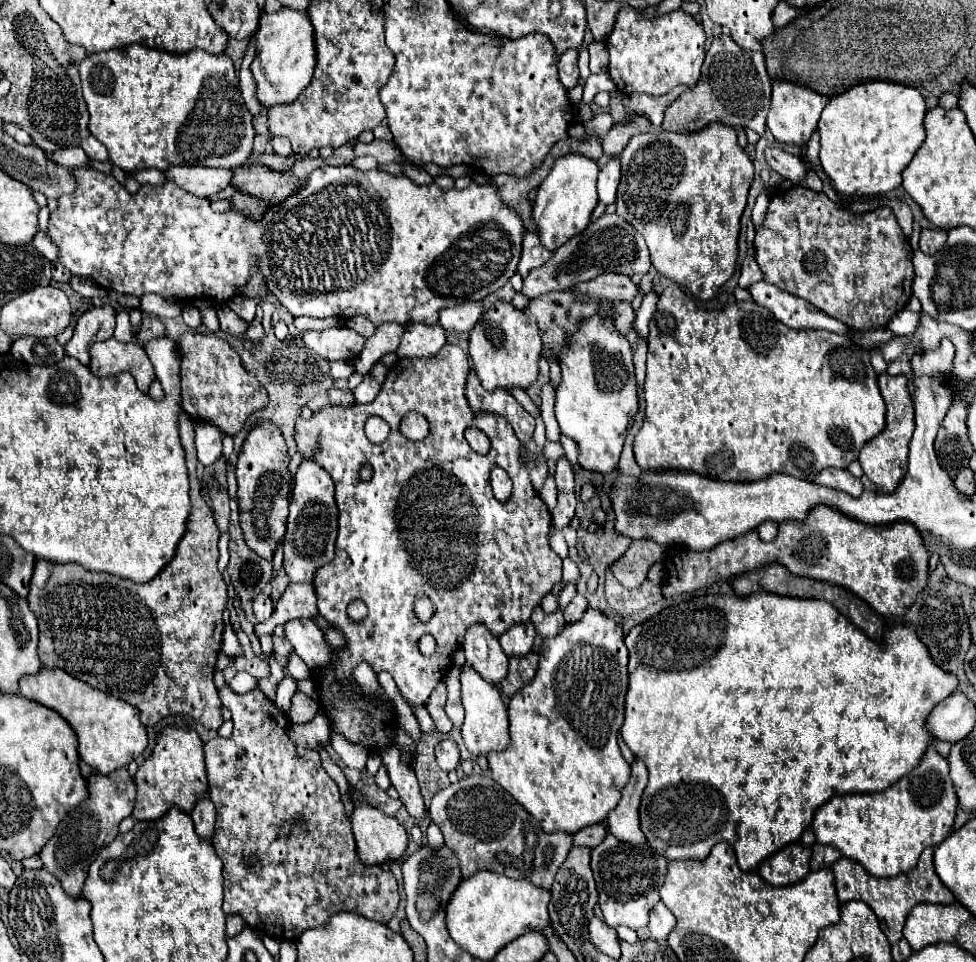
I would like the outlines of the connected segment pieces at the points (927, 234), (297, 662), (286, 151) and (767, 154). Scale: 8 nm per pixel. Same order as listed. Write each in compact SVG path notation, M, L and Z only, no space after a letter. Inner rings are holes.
M922 229L922 233L920 233L920 249L926 255L934 255L946 243L946 235L948 233L942 231L942 229Z
M292 651L290 657L288 657L288 677L292 677L294 681L298 679L308 679L310 677L310 669L306 667L306 663Z
M274 137L270 143L272 143L274 151L276 151L278 155L282 155L282 157L288 157L288 155L292 153L292 145L290 145L290 141L288 141L288 139L280 139L280 137Z
M766 147L766 151L764 151L764 159L766 159L766 163L770 165L772 171L780 173L784 179L790 179L792 183L800 183L802 177L806 175L806 167L804 167L804 163L802 163L798 157L790 155L790 153L782 151L782 149Z

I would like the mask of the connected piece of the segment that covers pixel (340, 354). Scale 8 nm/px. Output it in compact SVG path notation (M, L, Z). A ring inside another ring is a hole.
M332 327L320 333L306 331L302 339L306 347L316 351L326 361L352 361L362 353L366 345L366 337L350 327Z

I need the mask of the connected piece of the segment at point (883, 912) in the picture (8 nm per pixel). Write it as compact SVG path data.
M926 847L920 855L918 865L908 871L908 873L900 873L896 877L890 879L880 879L874 877L870 873L864 871L864 867L852 859L838 859L832 867L834 871L834 879L836 879L836 893L840 903L858 899L858 901L866 901L866 905L872 907L872 911L876 913L878 921L880 921L880 929L884 931L884 935L888 937L890 945L898 943L902 939L902 929L904 929L904 921L908 917L908 913L912 911L914 905L918 903L940 903L940 905L950 905L954 901L954 895L950 893L950 889L946 889L946 885L940 881L940 877L934 871L932 865L932 855L934 855L934 847Z

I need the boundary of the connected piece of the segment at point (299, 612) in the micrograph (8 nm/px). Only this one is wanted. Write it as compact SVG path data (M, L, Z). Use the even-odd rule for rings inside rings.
M290 583L286 587L280 601L276 603L274 615L263 623L259 623L254 628L257 637L263 634L272 634L273 629L282 625L284 621L292 617L302 617L302 619L312 619L318 613L316 609L316 593L312 583Z

